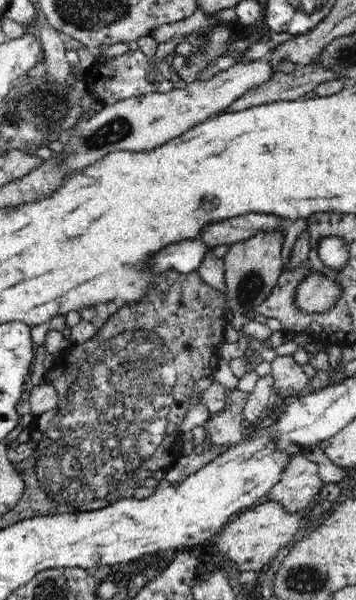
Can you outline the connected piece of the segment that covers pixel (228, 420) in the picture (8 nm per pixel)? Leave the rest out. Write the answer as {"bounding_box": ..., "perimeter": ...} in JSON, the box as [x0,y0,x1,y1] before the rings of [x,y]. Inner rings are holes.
{"bounding_box":[205,389,248,449],"perimeter":[[[237,389],[229,391],[226,407],[213,414],[205,423],[211,445],[222,445],[226,449],[244,440],[242,429],[247,424],[241,409],[246,405],[248,394]]]}

